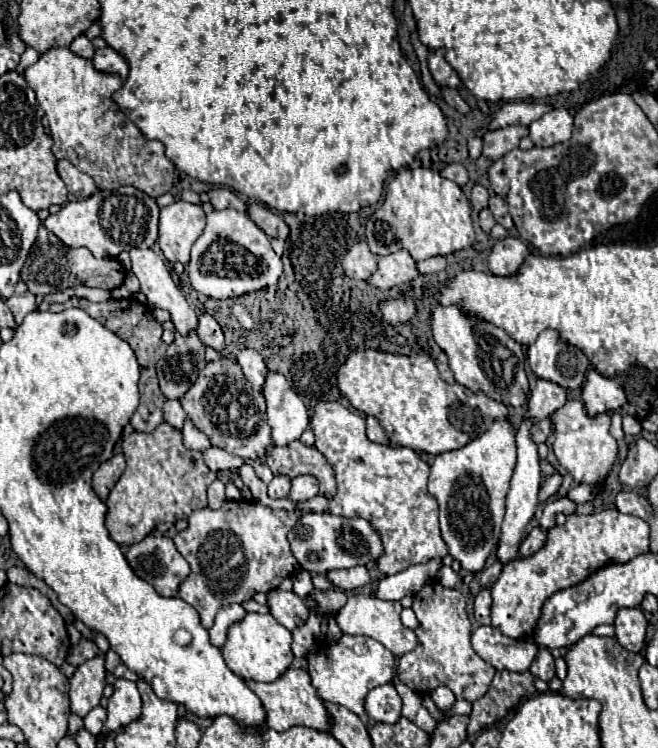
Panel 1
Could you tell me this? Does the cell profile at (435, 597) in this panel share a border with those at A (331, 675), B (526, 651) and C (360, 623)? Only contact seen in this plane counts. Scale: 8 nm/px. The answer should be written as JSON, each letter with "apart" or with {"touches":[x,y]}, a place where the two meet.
{"A":{"touches":[395,668]},"B":{"touches":[479,655]},"C":{"touches":[412,649]}}

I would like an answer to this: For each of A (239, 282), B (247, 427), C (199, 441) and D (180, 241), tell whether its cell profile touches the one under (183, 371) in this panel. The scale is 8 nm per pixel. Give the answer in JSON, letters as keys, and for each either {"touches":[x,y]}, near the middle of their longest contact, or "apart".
{"A":"apart","B":{"touches":[194,381]},"C":"apart","D":"apart"}

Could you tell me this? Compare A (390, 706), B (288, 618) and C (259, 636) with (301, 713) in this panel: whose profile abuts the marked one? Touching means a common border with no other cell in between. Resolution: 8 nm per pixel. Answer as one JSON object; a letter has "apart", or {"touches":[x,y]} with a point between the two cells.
{"A":"apart","B":"apart","C":{"touches":[267,681]}}

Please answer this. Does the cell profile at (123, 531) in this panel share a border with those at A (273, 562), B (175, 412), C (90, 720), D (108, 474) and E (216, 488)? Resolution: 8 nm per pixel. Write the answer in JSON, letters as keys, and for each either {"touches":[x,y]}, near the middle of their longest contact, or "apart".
{"A":{"touches":[195,510]},"B":{"touches":[172,425]},"C":"apart","D":{"touches":[119,477]},"E":{"touches":[207,488]}}

